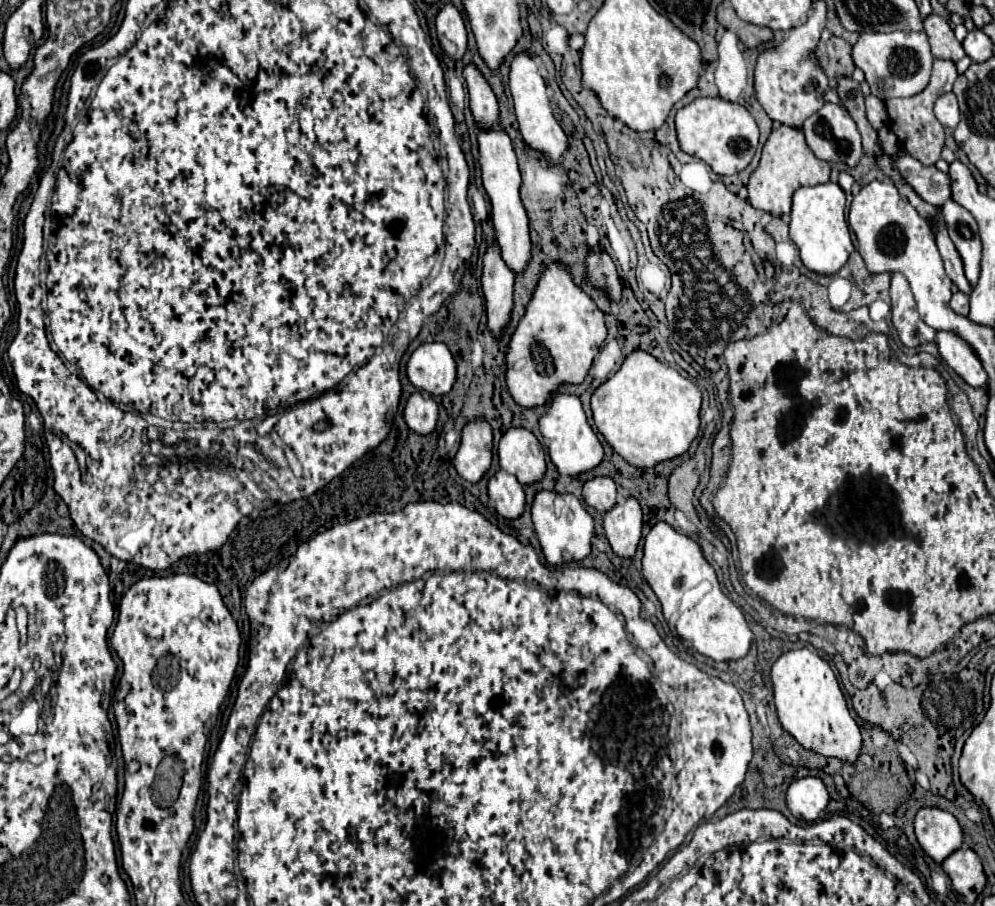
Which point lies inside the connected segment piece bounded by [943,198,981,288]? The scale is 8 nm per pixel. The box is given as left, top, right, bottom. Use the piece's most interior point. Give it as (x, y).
(962, 227)

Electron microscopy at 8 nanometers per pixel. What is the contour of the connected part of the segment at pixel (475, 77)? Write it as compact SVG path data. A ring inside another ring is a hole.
M473 64L465 68L463 76L467 82L467 92L469 92L469 108L477 128L479 130L495 128L499 124L499 106L491 86Z

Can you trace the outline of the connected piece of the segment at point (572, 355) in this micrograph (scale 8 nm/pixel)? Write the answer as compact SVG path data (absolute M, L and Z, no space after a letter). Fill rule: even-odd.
M563 262L547 264L505 352L505 382L509 394L519 406L533 408L543 406L563 382L581 384L605 338L603 312L591 296L573 282L569 266Z

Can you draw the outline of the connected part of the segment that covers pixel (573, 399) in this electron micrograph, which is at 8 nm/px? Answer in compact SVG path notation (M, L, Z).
M555 394L539 418L539 430L547 442L549 456L563 476L577 476L603 460L603 446L587 422L581 400L573 394Z

